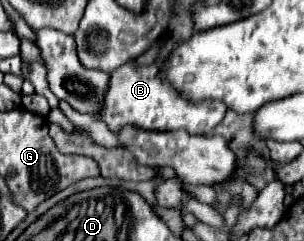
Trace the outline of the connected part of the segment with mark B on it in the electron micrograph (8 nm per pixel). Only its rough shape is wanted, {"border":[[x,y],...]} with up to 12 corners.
{"border":[[151,66],[111,72],[101,118],[117,132],[211,134],[223,102],[187,102]]}

